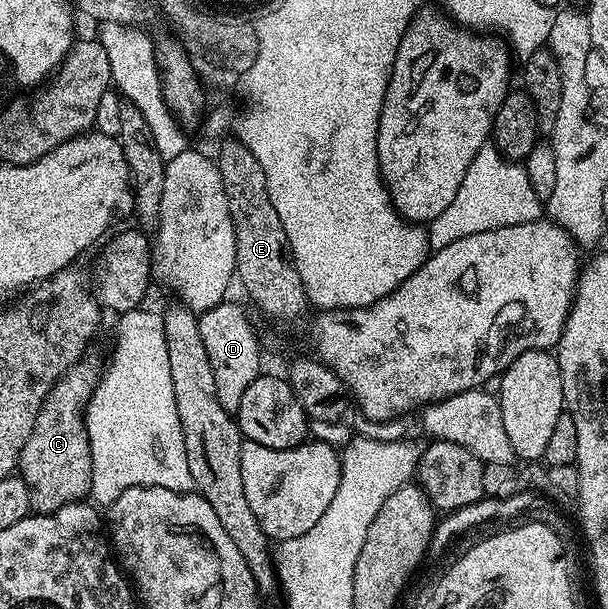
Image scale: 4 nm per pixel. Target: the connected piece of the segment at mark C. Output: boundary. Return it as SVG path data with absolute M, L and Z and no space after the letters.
M88 360L75 363L51 388L36 416L36 424L18 457L17 473L28 484L30 509L36 514L51 514L69 502L83 501L90 493L92 452L84 411L98 386L100 366Z

